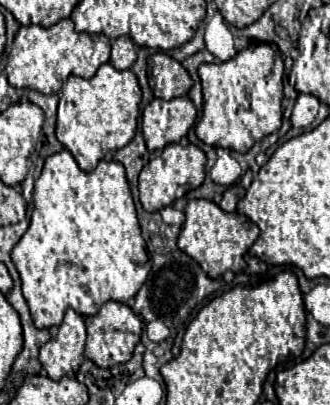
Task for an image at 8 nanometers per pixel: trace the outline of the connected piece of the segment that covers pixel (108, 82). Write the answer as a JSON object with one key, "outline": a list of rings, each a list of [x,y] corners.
{"outline":[[[109,62],[101,64],[93,78],[71,76],[59,92],[57,140],[73,154],[83,172],[91,172],[107,152],[127,146],[137,130],[141,88],[131,70],[115,70]]]}

